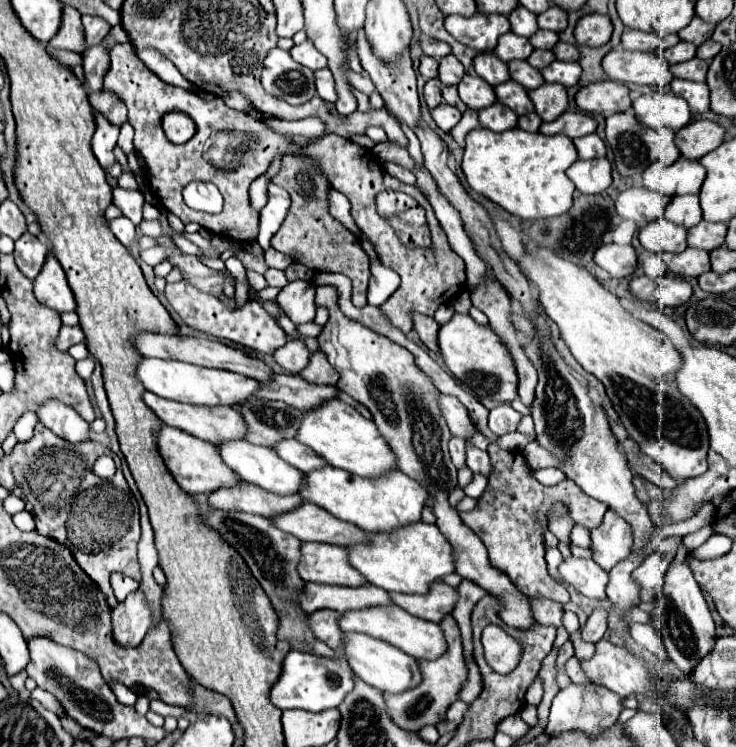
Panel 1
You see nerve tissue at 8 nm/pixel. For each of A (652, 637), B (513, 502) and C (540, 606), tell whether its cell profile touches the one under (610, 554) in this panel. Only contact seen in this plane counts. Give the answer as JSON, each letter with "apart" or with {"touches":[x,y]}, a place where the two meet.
{"A":"apart","B":{"touches":[602,520]},"C":"apart"}

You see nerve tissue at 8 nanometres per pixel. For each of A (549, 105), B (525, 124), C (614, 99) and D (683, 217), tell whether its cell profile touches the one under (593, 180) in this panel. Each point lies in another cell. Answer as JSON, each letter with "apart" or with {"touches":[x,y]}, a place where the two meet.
{"A":"apart","B":"apart","C":"apart","D":"apart"}

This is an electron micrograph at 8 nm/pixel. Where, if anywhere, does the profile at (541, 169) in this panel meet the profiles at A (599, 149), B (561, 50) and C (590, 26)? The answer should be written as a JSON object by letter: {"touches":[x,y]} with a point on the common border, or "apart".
{"A":{"touches":[575,148]},"B":"apart","C":"apart"}

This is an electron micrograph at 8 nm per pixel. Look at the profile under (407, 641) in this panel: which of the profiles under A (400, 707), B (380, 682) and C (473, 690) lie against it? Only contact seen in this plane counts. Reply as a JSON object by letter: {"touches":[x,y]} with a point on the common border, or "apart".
{"A":{"touches":[446,648]},"B":{"touches":[384,641]},"C":"apart"}

